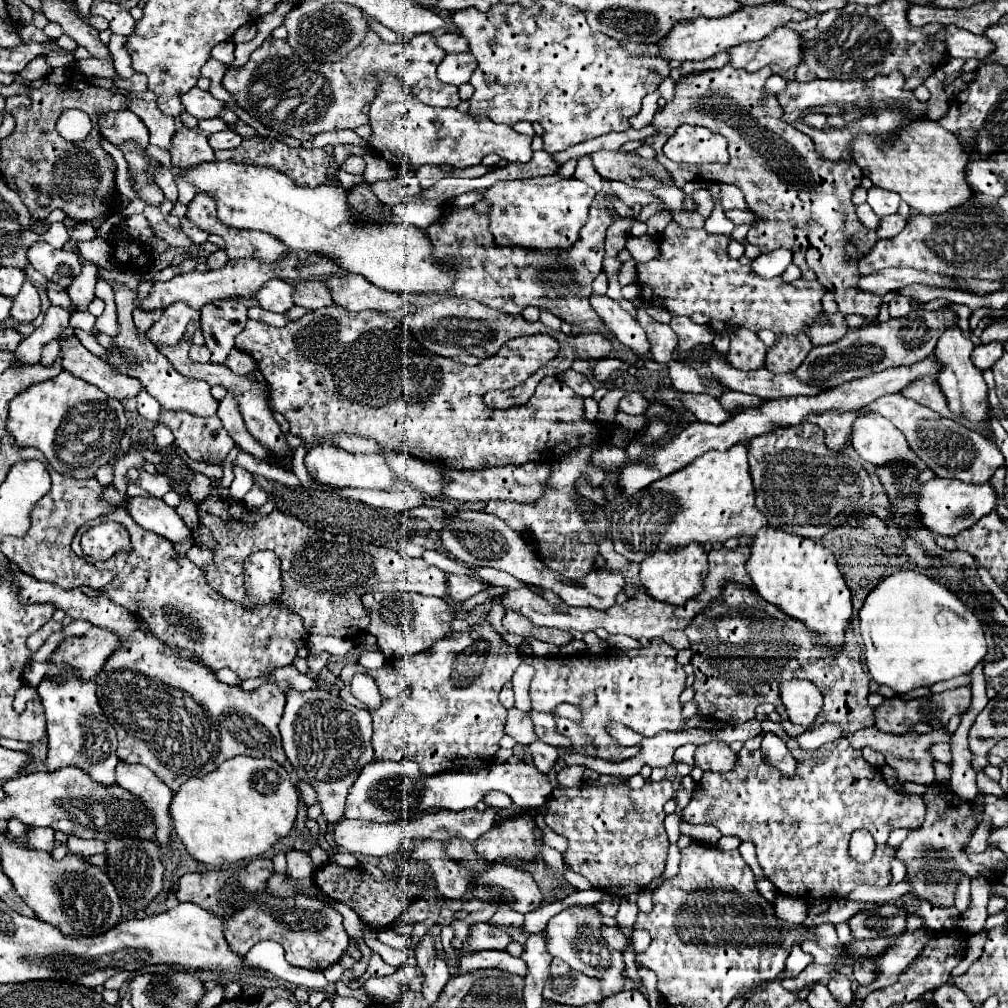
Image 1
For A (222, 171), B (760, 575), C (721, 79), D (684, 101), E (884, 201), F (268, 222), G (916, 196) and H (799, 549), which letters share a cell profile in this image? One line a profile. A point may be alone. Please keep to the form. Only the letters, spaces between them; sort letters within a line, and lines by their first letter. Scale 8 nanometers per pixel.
A F
B H
C D
E
G

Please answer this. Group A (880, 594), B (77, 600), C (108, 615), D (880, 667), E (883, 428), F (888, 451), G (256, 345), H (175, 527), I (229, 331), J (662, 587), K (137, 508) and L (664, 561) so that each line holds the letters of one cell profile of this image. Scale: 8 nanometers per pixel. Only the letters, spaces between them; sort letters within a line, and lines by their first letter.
A D
B C
E F
G
H K
I
J L

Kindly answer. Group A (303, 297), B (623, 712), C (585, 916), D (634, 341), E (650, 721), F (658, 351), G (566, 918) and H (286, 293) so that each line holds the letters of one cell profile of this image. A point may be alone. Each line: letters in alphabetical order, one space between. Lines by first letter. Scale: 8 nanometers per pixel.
A
B E
C G
D
F
H

